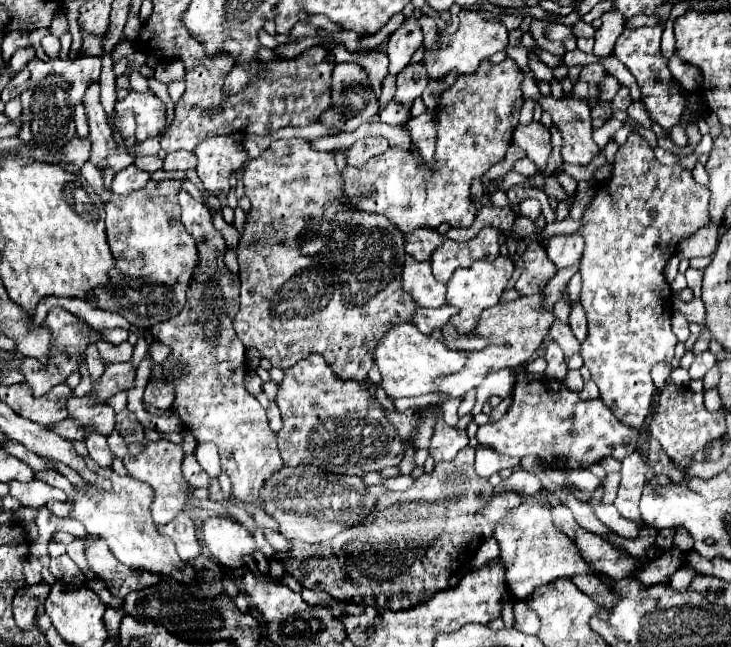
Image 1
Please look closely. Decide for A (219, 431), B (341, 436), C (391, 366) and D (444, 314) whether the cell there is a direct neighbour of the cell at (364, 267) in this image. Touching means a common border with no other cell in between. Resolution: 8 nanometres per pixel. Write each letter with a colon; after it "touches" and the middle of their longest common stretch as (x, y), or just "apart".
A: touches (234, 316)
B: touches (332, 371)
C: touches (381, 335)
D: touches (413, 314)

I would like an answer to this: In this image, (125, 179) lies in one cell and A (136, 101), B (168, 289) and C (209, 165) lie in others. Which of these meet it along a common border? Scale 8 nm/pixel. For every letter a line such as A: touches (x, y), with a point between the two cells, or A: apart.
A: apart
B: touches (130, 192)
C: apart

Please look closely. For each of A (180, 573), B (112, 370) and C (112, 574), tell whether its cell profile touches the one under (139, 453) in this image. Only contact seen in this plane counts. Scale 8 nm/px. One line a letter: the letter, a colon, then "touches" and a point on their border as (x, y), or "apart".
A: touches (152, 495)
B: apart
C: apart

